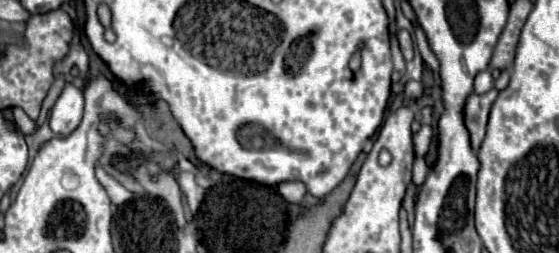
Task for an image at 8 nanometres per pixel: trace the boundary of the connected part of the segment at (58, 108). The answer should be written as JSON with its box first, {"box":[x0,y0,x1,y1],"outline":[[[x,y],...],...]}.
{"box":[50,85,84,135],"outline":[[[66,85],[62,95],[58,97],[58,101],[52,107],[50,113],[50,129],[54,135],[70,135],[80,119],[82,119],[82,109],[84,109],[84,95],[80,89],[76,89],[74,85]]]}

